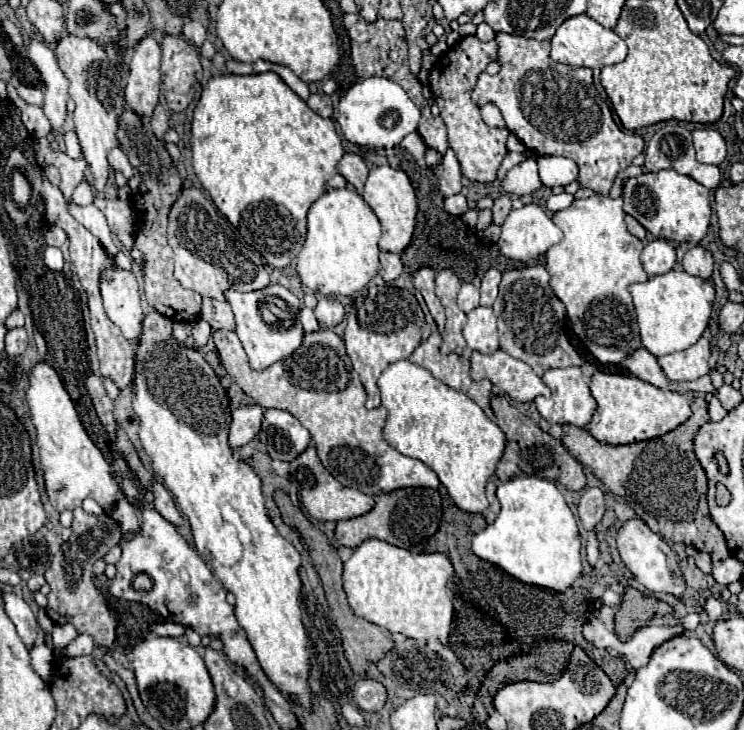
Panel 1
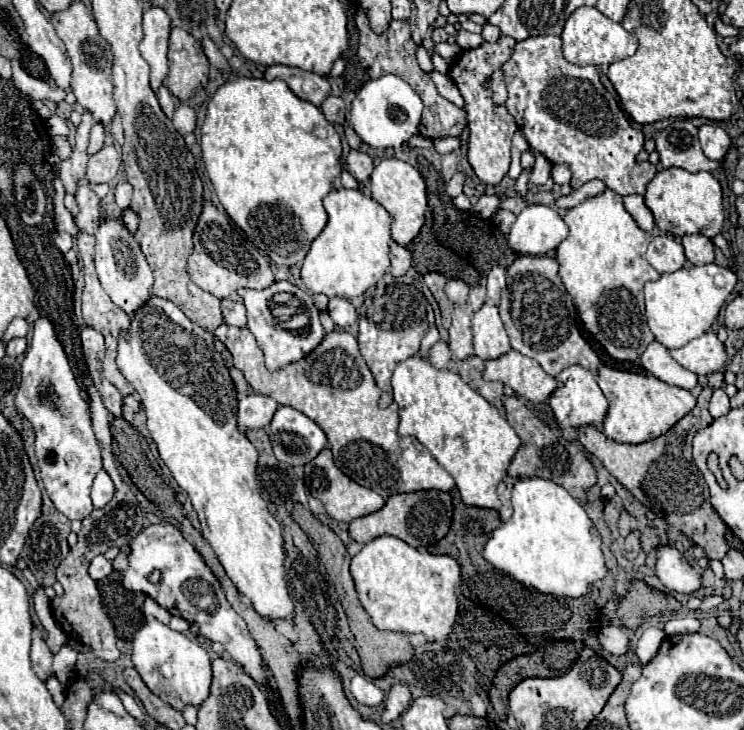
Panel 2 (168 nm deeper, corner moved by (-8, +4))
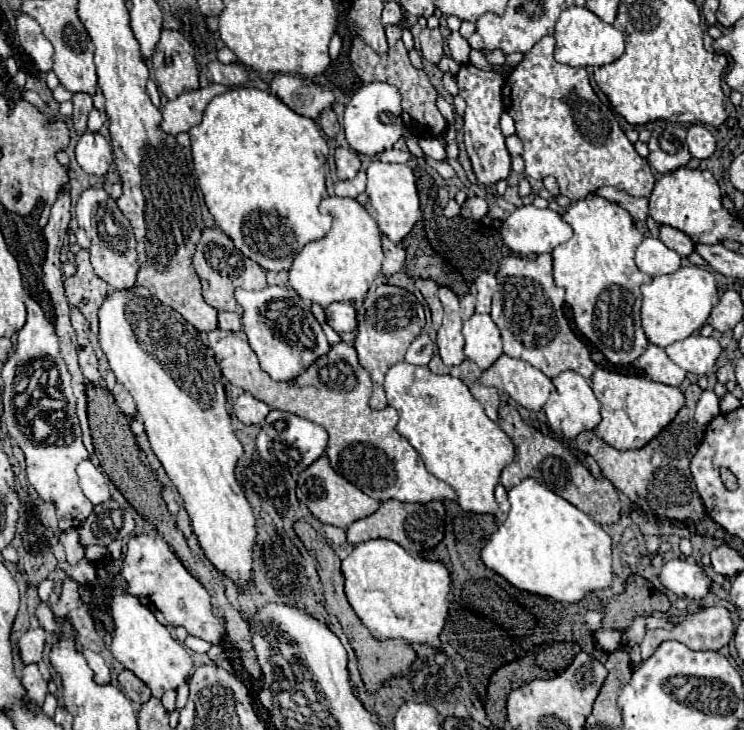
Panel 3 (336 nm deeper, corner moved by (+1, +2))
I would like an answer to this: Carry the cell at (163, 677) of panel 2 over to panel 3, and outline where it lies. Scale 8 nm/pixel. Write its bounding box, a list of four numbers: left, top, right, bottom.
[111,580,193,698]

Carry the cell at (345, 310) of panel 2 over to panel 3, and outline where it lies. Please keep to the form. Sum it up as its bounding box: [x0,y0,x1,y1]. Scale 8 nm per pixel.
[325,302,357,334]

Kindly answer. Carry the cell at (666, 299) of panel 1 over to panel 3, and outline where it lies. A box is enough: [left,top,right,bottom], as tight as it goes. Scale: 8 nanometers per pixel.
[641,266,719,348]

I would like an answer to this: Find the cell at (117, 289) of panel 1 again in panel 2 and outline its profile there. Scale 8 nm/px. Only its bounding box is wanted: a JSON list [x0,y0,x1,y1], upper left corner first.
[94,218,154,316]

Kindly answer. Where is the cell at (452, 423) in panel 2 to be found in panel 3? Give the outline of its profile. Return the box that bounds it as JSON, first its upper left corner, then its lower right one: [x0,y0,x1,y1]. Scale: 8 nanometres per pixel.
[383,362,515,514]

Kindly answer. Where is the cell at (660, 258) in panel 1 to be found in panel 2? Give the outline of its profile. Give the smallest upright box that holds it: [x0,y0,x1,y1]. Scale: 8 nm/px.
[646,236,686,272]

